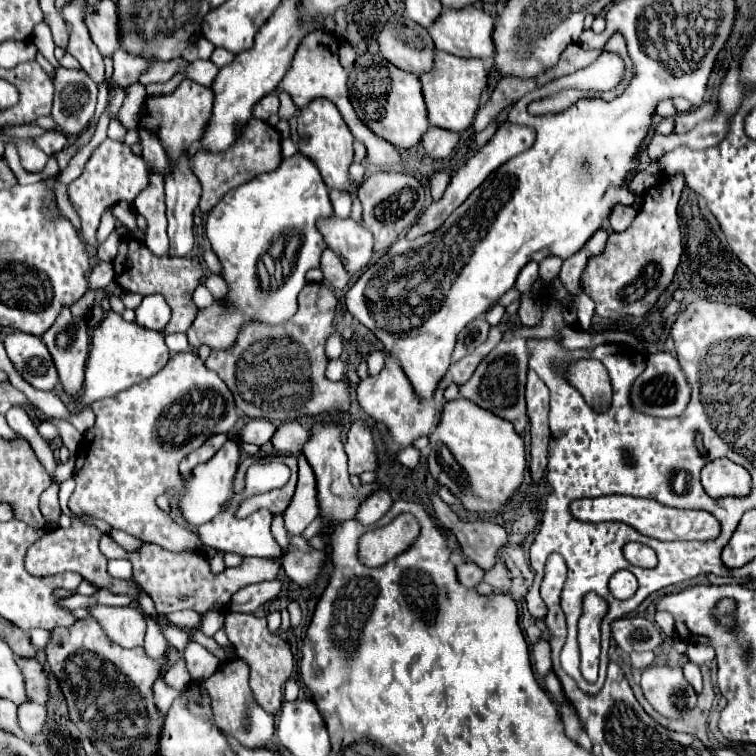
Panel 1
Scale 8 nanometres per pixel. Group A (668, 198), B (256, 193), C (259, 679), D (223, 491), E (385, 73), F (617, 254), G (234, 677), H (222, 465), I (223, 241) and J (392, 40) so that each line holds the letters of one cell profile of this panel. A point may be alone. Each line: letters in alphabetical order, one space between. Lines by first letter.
A F
B I
C
D H
E
G
J

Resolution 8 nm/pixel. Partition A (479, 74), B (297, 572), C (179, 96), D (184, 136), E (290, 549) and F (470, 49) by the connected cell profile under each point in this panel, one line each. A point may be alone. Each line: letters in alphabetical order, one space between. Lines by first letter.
A
B E
C D
F

